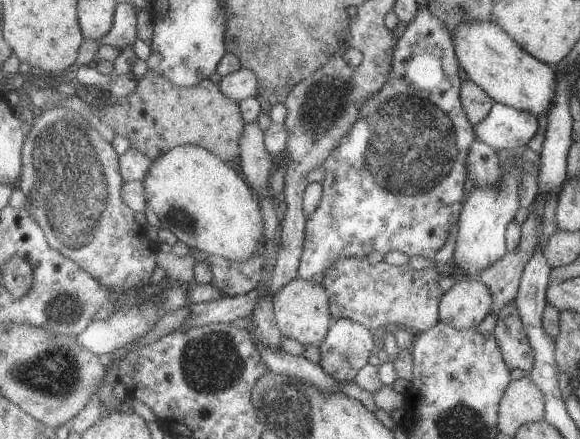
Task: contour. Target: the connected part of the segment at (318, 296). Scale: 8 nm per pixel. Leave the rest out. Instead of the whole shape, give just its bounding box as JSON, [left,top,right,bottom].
[273,278,334,346]

